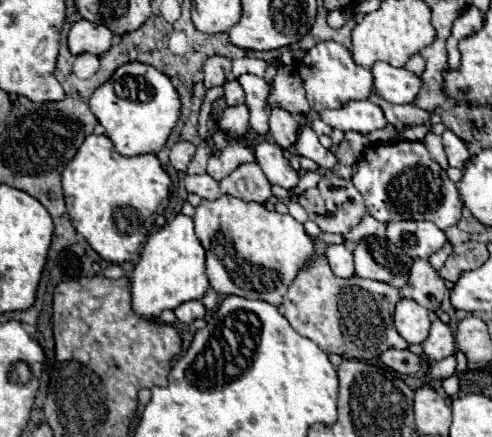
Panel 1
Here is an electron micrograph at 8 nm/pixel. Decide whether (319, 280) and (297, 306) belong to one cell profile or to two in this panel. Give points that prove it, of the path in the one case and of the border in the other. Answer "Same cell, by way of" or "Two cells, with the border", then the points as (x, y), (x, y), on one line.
Same cell, by way of (324, 293)

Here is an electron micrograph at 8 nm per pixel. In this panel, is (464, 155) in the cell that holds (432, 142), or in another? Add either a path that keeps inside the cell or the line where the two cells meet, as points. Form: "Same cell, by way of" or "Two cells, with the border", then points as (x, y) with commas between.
Two cells, with the border (441, 136), (444, 143), (445, 153), (449, 162), (449, 166)

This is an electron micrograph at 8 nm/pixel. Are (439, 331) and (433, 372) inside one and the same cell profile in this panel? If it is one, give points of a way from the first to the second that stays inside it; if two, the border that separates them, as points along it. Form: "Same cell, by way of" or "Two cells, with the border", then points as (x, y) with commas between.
Two cells, with the border (429, 365), (440, 363), (441, 360), (444, 360), (445, 358), (454, 355)

